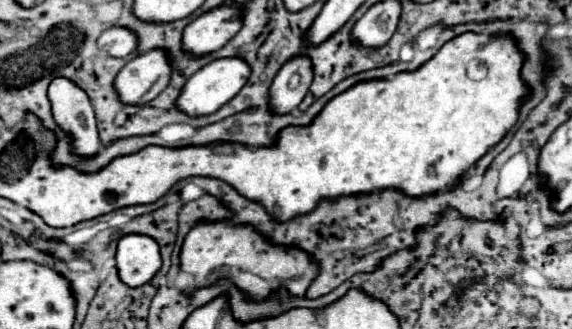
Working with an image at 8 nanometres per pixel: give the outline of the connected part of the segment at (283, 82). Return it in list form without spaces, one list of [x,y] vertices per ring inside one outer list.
[[[296,56],[288,60],[280,68],[278,76],[270,86],[270,96],[268,96],[270,112],[282,114],[282,112],[296,110],[302,98],[306,96],[310,84],[312,84],[310,60],[304,56]]]

